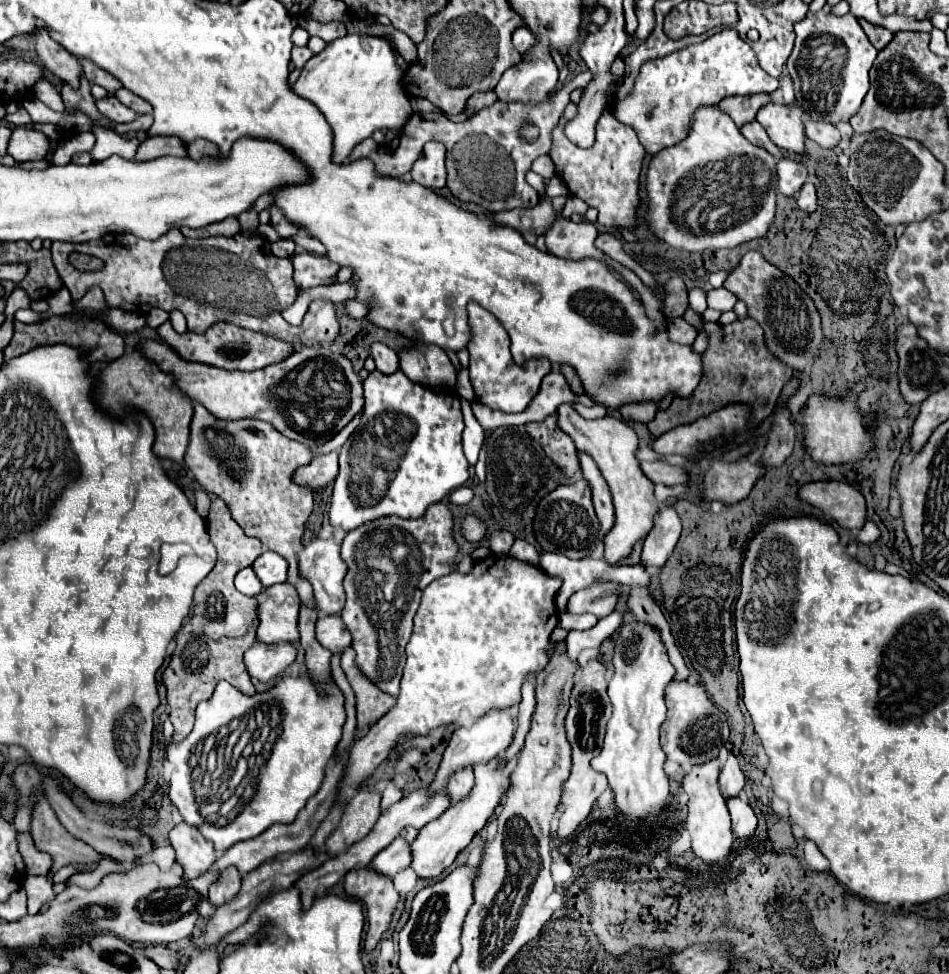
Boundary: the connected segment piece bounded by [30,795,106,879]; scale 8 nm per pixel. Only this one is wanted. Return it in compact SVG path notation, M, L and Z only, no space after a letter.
M36 795L36 803L32 805L32 829L34 831L30 831L30 835L36 849L52 855L52 869L48 873L48 879L52 879L54 873L64 865L92 867L106 859L106 855L100 855L88 843L74 839L62 827L62 823L58 823L58 817L54 815L44 795Z

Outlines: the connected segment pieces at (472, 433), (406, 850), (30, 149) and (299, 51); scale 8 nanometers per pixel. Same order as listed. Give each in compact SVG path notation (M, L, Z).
M460 398L460 402L465 423L462 434L462 445L469 464L474 466L478 461L483 446L484 430L474 417L470 402L464 398Z
M396 837L386 849L382 849L372 859L372 863L368 867L372 871L376 871L378 875L392 877L392 875L396 875L400 869L404 869L408 865L410 865L410 845L402 837Z
M14 127L8 155L12 155L16 161L46 159L48 151L50 151L50 139L42 131L32 127Z
M294 47L294 49L292 49L292 63L294 63L294 67L298 67L298 69L302 69L304 63L306 63L310 57L312 57L312 53L310 53L308 47Z

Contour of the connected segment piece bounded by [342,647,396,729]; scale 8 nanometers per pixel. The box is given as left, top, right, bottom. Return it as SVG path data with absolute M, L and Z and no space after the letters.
M348 647L342 653L342 669L354 689L356 695L356 719L358 719L358 729L364 729L368 725L374 725L390 707L394 707L396 699L392 695L386 695L378 691L360 671L354 667L354 651Z

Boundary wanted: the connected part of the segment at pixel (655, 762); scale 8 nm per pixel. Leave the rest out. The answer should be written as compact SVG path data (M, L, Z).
M638 621L626 623L620 629L612 663L614 677L608 685L608 695L614 713L608 721L604 747L600 755L592 759L592 767L606 775L614 791L614 805L626 823L648 825L672 799L668 775L664 773L666 755L660 747L660 725L666 719L664 689L674 677L674 667L668 661L658 633Z

